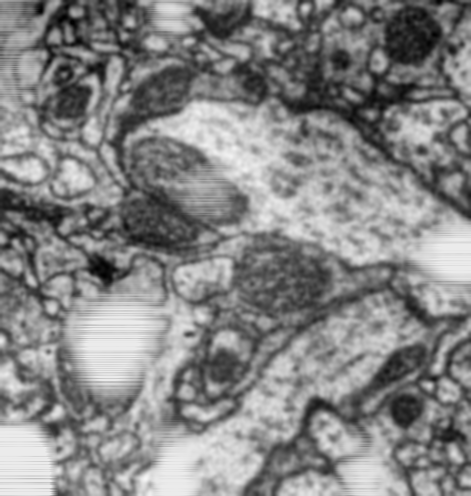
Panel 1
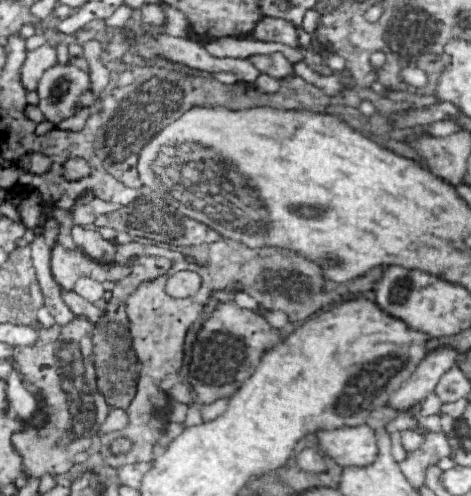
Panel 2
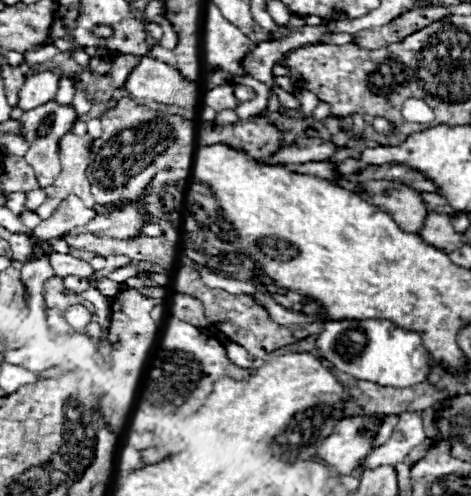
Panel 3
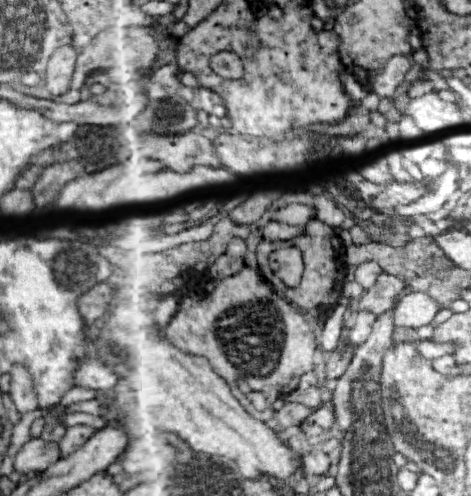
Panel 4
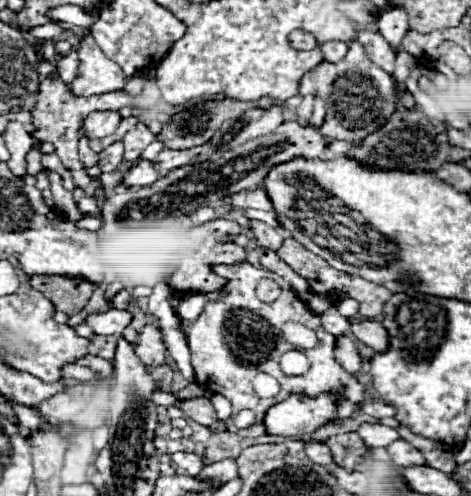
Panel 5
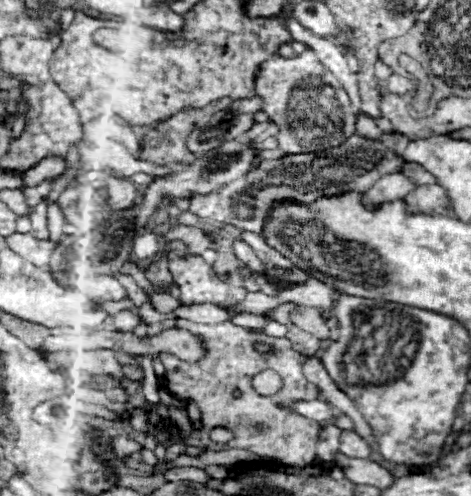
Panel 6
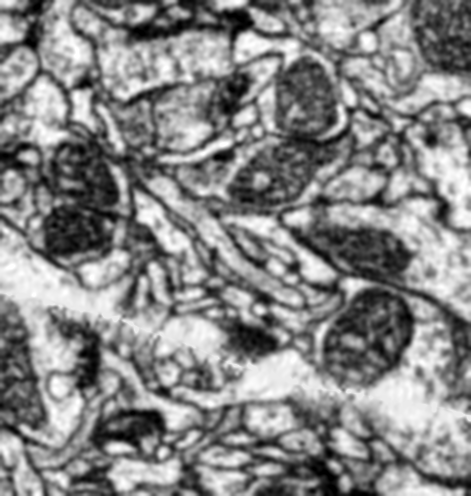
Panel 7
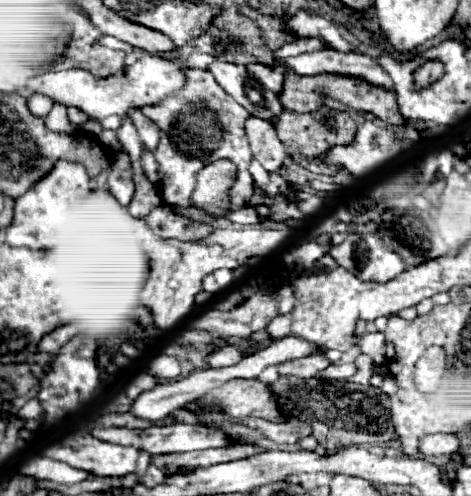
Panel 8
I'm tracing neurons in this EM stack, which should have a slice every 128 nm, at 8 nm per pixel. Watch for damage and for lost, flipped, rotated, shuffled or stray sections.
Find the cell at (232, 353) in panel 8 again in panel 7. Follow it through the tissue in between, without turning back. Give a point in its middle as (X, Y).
(248, 387)

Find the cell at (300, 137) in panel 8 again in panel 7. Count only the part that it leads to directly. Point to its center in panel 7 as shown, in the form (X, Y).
(180, 127)

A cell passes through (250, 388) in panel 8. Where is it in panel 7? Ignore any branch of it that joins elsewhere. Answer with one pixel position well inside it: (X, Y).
(175, 417)

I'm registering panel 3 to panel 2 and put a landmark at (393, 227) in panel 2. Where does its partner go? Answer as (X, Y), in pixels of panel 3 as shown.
(351, 270)

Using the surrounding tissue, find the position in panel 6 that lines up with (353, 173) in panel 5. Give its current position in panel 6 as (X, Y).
(313, 182)

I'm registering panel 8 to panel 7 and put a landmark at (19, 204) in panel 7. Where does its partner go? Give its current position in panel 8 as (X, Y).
(456, 200)

